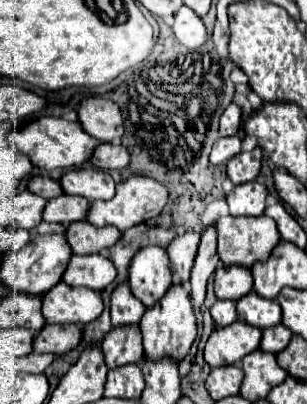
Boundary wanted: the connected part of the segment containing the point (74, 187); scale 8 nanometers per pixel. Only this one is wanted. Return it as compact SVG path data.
M96 168L70 170L60 180L62 188L70 196L84 196L90 202L94 200L112 200L114 198L114 180L108 172Z

